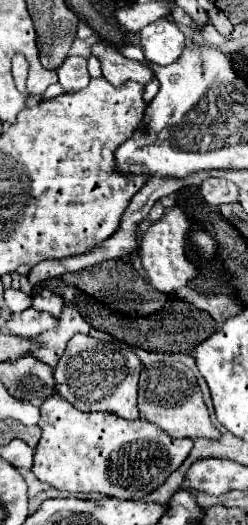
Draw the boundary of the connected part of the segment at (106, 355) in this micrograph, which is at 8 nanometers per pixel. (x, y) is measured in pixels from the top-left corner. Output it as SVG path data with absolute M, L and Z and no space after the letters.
M75 334L57 368L55 368L55 382L57 392L69 400L77 410L83 412L111 412L125 420L139 418L137 410L137 380L141 374L141 360L135 352L121 348L121 344L101 342L97 338Z

